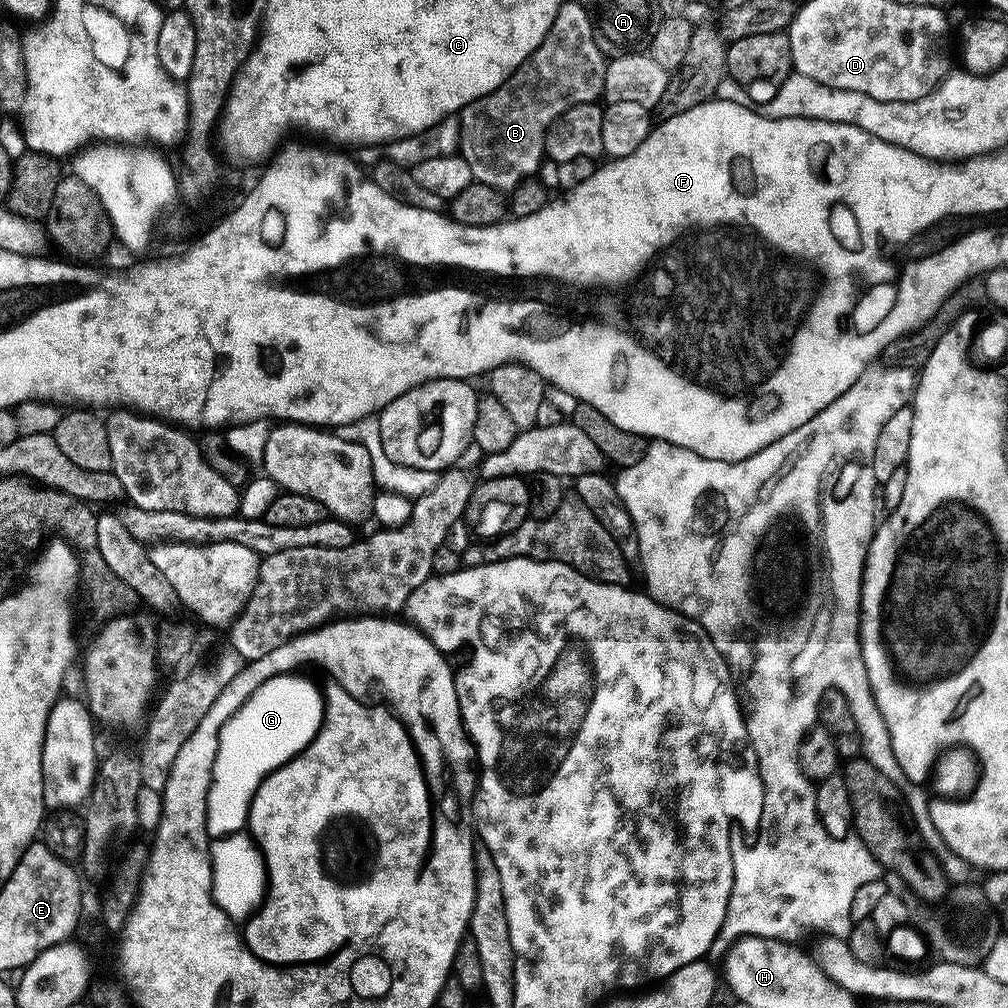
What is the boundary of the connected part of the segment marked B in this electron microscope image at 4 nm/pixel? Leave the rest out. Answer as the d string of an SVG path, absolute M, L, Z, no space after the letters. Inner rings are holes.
M568 2L561 3L558 22L550 26L550 30L546 34L546 38L538 46L538 50L534 50L534 54L522 65L522 67L520 67L520 69L518 69L516 75L513 76L511 80L507 80L501 88L494 90L491 94L488 95L488 97L486 97L486 105L488 104L488 109L485 110L484 114L480 114L480 106L477 103L469 104L458 114L460 117L460 146L458 149L458 154L464 159L466 166L470 166L470 174L472 175L473 181L478 184L485 184L491 188L496 188L505 194L511 194L511 192L514 191L520 183L521 187L521 185L523 185L529 178L535 177L537 175L535 172L539 170L540 163L545 163L546 160L544 155L544 143L546 142L546 134L540 134L540 132L545 130L544 126L546 126L546 124L551 124L550 118L555 118L556 120L558 117L560 117L560 115L562 115L563 112L565 112L566 109L573 108L574 106L582 106L583 104L597 103L597 101L599 101L604 94L605 67L606 57L604 55L604 51L600 49L600 43L596 41L596 37L592 34L592 21L586 15L585 8L583 8L579 2L572 2L572 4L568 4ZM550 88L564 88L564 90L558 90L556 98L554 98L554 100L550 98L550 100L546 102L546 96L544 96L544 92L550 92ZM534 96L544 96L544 100L532 108Z

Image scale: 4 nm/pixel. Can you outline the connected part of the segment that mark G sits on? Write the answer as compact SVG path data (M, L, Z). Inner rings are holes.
M272 680L272 684L268 684L268 688L264 688L236 720L232 720L232 724L222 726L206 802L209 837L232 836L245 831L248 811L258 786L273 772L274 766L281 765L311 742L304 736L306 726L302 722L306 722L312 710L320 710L320 705L316 692L312 692L312 684L304 684L304 680Z

